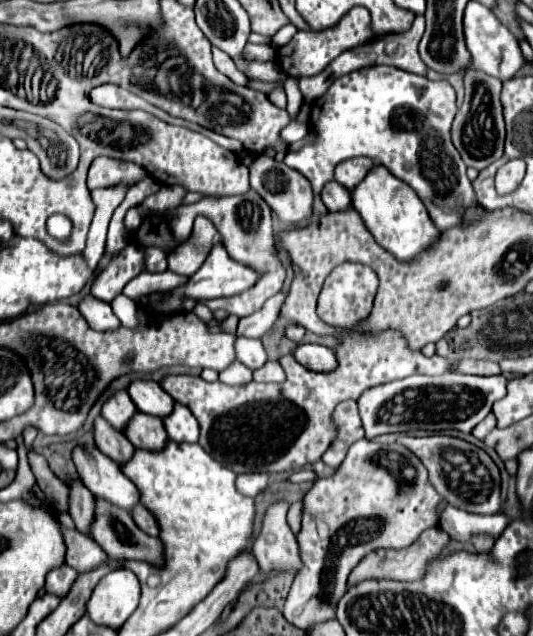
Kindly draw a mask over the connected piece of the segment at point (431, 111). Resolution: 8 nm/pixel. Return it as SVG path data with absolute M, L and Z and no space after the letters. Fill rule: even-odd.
M369 66L369 68L361 68L361 70L357 70L357 72L345 74L345 76L341 76L339 80L335 80L335 82L331 84L331 88L329 88L319 100L315 100L315 102L311 104L311 120L309 120L309 126L311 126L311 130L315 132L317 140L315 140L313 144L303 146L299 152L287 152L285 164L287 164L289 168L301 172L301 174L309 180L311 188L315 190L315 196L319 196L319 192L321 192L321 188L325 186L325 182L333 180L333 170L335 170L335 166L337 166L339 162L343 162L343 160L347 160L347 158L355 158L355 156L369 156L373 162L385 164L393 176L397 176L399 180L407 182L407 184L417 192L417 196L419 196L421 202L425 204L425 208L427 208L427 212L429 212L429 216L431 216L435 228L443 232L443 230L447 230L447 228L459 226L459 224L461 224L461 218L463 218L463 210L465 210L467 206L471 206L471 204L477 204L475 192L473 192L473 186L471 186L471 180L469 180L467 174L465 174L467 166L463 164L459 152L457 152L455 146L451 144L451 124L453 124L455 112L457 112L457 106L455 106L455 90L453 90L453 86L451 86L447 80L437 80L437 82L433 82L433 80L427 80L425 76L417 76L417 74L411 74L411 72L405 72L405 70L397 70L395 66Z

